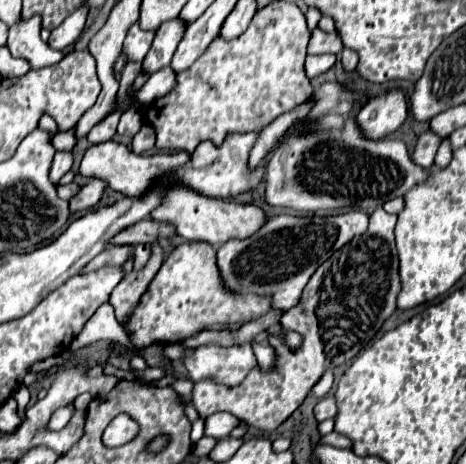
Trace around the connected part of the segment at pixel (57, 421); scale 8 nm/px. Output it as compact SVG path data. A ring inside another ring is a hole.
M70 404L70 406L66 406L66 408L56 410L56 412L52 414L50 422L48 422L48 430L62 430L62 428L70 422L72 412L74 412L74 406L72 406L72 404Z

